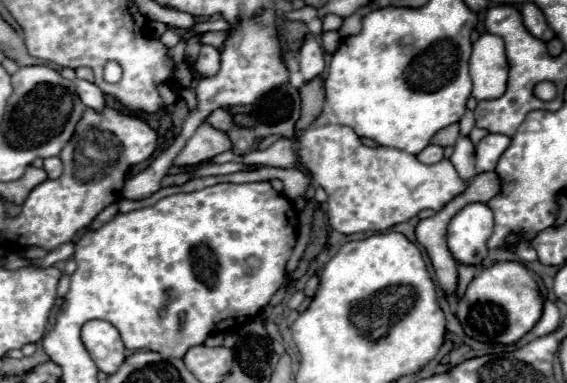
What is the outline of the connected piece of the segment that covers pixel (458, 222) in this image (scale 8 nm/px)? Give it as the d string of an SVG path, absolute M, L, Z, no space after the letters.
M468 203L448 225L448 247L456 261L478 265L486 253L486 241L494 231L494 215L486 203Z

